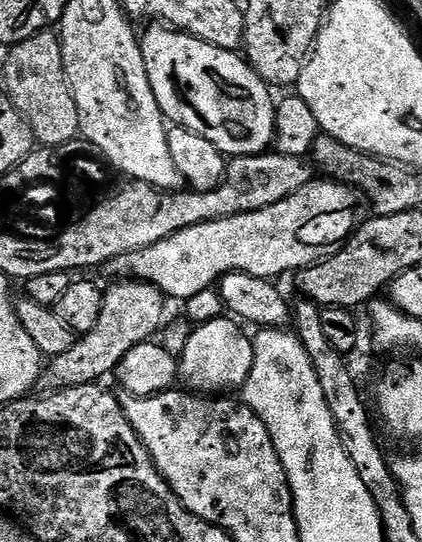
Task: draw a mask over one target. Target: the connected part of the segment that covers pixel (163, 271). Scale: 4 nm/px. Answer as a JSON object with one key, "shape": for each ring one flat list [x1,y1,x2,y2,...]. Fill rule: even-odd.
{"shape":[[336,180,324,181,308,182,303,188,299,188,299,192,287,196,287,200,279,200,279,204,271,204,271,208,263,208,259,212,247,212,183,228,167,240,159,240,157,244,151,244,142,250,132,250,129,254,113,259,108,263,107,270,117,274,113,276,121,280,150,282,152,286,160,287,162,293,170,299,188,300,191,296,199,296,199,292,216,287,227,274,250,274,256,278,277,280,280,274,285,274,288,270,296,272,304,266,312,266,326,257,330,248,340,247,352,238,359,226,357,209,361,202,363,206,362,195,353,187]]}

